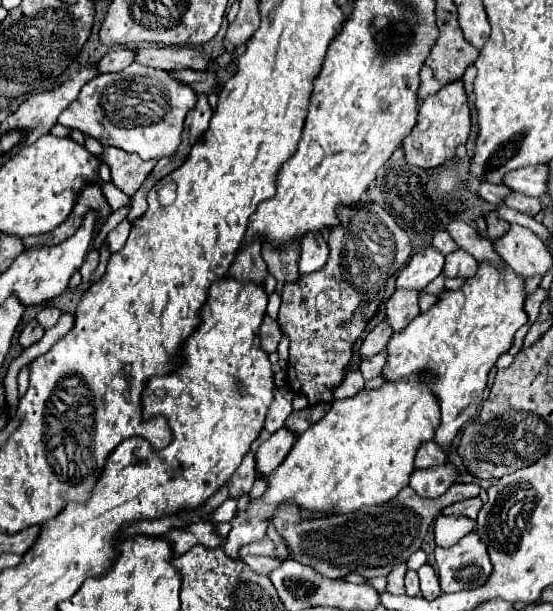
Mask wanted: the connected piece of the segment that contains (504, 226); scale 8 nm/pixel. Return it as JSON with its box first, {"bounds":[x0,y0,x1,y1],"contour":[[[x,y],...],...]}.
{"bounds":[486,212,510,242],"contour":[[[490,212],[490,214],[486,216],[486,222],[488,222],[488,238],[490,238],[492,242],[500,240],[500,238],[510,230],[510,224],[504,222],[504,220],[500,220],[500,218],[496,216],[496,212]]]}

